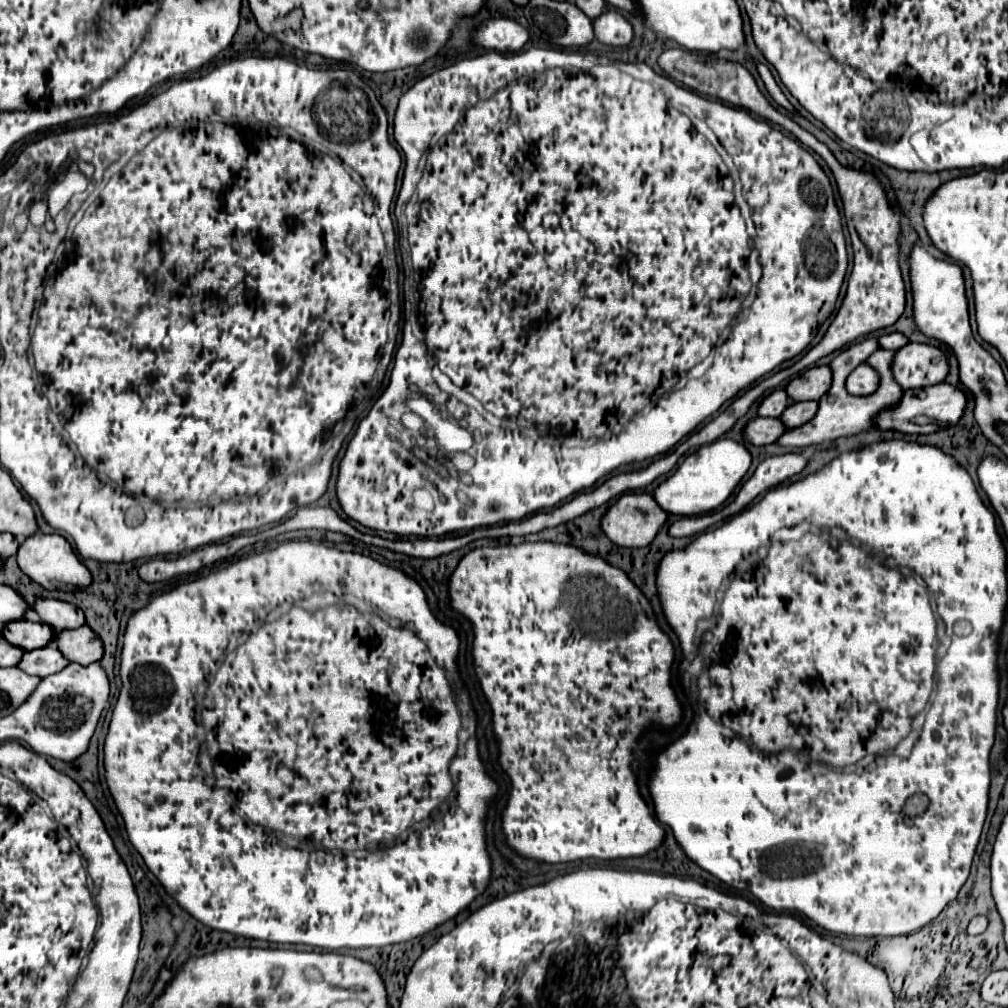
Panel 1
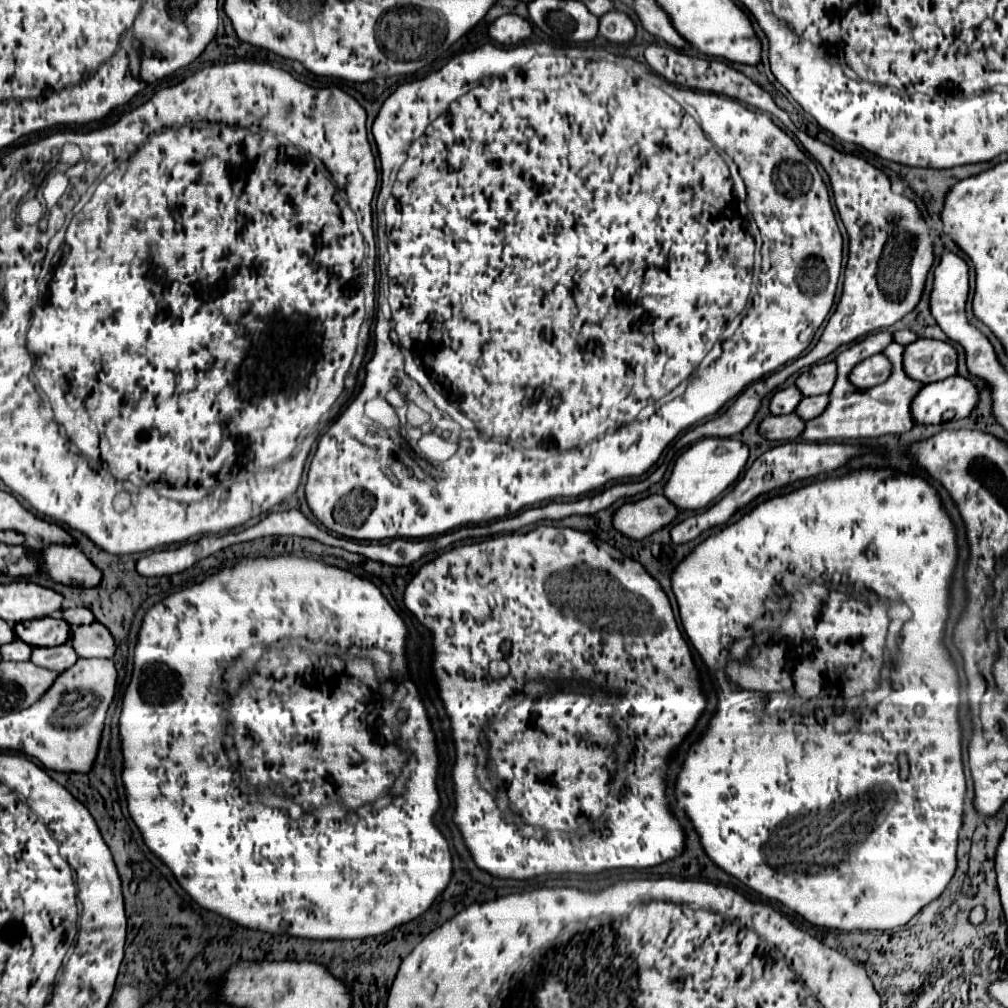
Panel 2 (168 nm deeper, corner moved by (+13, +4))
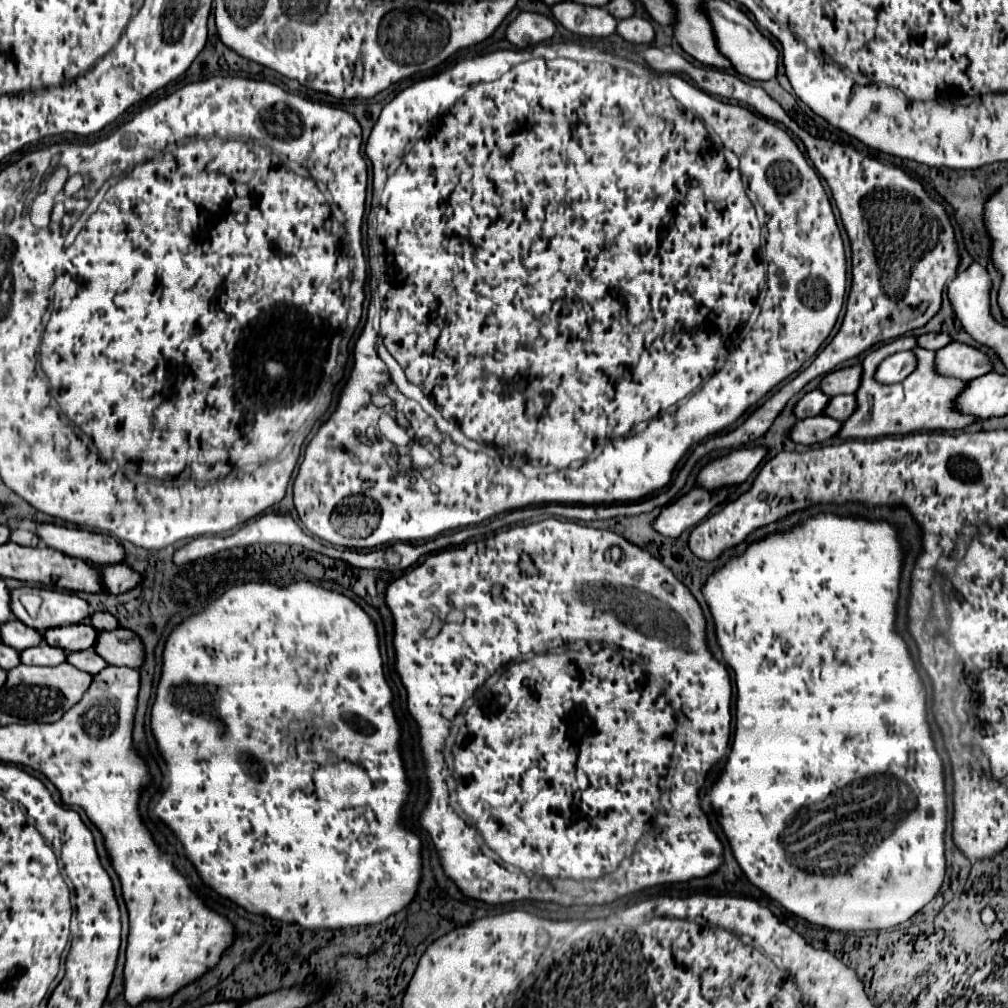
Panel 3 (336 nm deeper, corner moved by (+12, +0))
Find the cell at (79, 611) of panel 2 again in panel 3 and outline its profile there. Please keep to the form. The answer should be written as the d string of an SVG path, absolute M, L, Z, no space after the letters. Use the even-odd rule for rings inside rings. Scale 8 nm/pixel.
M94 613L90 617L90 625L96 627L98 631L114 631L114 629L120 627L118 619L114 615L110 615L110 613Z

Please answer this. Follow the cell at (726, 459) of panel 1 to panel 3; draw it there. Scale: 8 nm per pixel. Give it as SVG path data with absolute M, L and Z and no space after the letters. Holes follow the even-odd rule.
M762 445L752 449L736 449L726 457L720 457L708 463L698 475L698 485L712 491L732 483L734 485L744 483L766 455L768 455L768 449Z

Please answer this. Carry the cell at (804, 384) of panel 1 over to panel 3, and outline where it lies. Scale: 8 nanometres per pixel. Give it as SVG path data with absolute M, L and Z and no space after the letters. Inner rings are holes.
M852 365L826 375L820 383L820 389L826 395L836 397L844 393L856 393L860 387L860 381L862 381L862 365Z

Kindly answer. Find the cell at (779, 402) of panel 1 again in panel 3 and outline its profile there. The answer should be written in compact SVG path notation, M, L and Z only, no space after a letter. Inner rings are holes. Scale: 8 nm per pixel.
M814 389L814 391L806 393L806 395L798 401L794 413L796 413L798 419L822 415L822 413L824 413L824 407L828 405L828 399L830 399L830 395L824 395L820 389Z

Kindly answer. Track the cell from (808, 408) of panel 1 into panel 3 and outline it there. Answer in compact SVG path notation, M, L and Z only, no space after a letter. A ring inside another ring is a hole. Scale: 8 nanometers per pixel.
M836 395L832 397L832 401L826 407L826 415L834 417L838 421L848 419L848 415L852 415L852 409L856 409L856 397L854 395Z

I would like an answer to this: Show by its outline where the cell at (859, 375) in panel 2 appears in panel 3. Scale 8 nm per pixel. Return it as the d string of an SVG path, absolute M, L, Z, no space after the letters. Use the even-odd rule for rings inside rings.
M900 351L896 355L890 355L882 361L882 365L876 371L876 379L880 383L900 383L904 381L912 371L916 369L916 355L912 351Z

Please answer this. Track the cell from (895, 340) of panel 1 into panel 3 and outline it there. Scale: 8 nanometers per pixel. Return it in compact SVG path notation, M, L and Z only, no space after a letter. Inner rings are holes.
M926 333L926 335L918 337L920 347L932 349L932 351L938 351L940 347L946 347L950 341L954 341L954 339L948 333Z

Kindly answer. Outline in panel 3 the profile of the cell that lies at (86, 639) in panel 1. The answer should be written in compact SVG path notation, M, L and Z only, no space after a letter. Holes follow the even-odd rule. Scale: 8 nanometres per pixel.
M128 629L100 633L94 649L110 665L124 665L132 669L140 669L146 655L142 639L134 631L128 631Z

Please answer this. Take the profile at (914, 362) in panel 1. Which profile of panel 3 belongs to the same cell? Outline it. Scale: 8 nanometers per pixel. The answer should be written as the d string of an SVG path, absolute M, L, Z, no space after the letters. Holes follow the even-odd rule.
M950 343L944 349L936 351L936 365L942 375L966 381L992 371L988 355L966 343Z

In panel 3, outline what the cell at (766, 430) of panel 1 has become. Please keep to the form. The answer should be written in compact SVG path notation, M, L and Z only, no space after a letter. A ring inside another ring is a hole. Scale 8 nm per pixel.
M818 415L818 417L810 417L810 419L802 419L796 423L796 427L790 431L790 439L794 443L802 443L802 445L816 445L816 443L824 443L836 437L836 431L840 431L840 423L836 419L828 419L826 415Z

